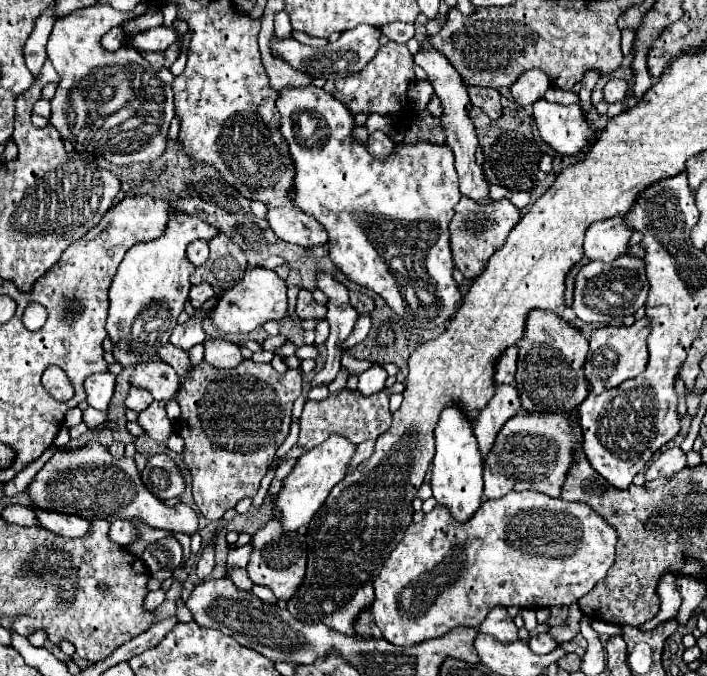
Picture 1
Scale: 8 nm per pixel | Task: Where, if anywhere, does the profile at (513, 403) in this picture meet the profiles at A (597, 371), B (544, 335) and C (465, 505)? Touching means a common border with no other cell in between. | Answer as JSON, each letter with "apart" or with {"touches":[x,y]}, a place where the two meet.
{"A":"apart","B":{"touches":[518,395]},"C":{"touches":[476,442]}}

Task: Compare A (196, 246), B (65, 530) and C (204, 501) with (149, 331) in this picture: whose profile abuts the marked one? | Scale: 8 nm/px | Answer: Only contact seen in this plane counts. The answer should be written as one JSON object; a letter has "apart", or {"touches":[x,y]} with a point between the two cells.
{"A":{"touches":[185,250]},"B":"apart","C":{"touches":[159,347]}}

